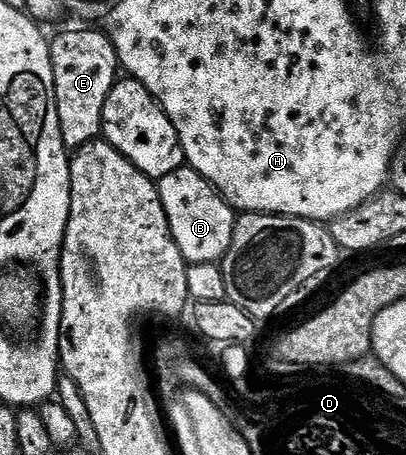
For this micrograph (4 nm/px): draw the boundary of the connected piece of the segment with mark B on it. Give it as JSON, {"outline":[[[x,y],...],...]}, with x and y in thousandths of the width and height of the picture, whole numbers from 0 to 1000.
{"outline":[[[451,363],[414,389],[387,396],[394,442],[414,477],[414,495],[443,556],[461,580],[530,578],[554,565],[581,488],[581,466],[537,420],[466,363]]]}

